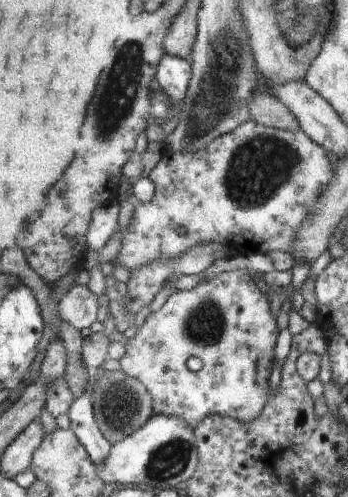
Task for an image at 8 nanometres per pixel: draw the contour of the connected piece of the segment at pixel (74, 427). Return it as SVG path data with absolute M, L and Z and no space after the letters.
M87 393L74 399L67 414L71 423L70 430L86 449L93 465L101 467L107 461L112 445L97 427L90 394Z

